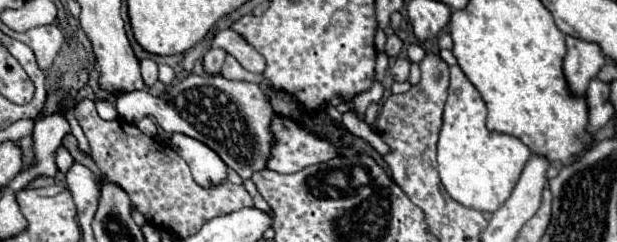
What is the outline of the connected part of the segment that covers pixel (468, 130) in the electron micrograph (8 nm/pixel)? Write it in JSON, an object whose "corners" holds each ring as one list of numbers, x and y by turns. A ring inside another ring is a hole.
{"corners":[[458,65,450,67,448,101,444,107,438,139,438,173,450,197,464,207,494,213,512,193,530,149,512,135,494,133,486,127,486,103]]}

